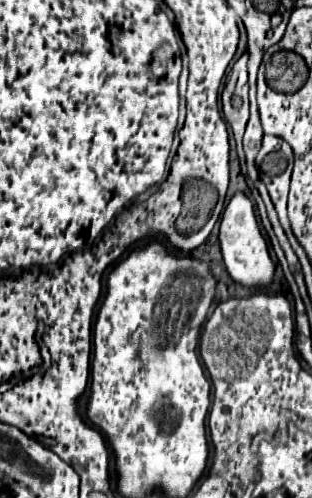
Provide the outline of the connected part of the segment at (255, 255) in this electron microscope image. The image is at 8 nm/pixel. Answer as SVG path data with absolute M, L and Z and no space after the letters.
M237 192L231 198L231 202L225 206L219 242L221 242L221 252L223 252L227 272L235 282L243 286L253 286L253 288L263 288L271 284L275 268L267 250L267 242L259 232L259 224L257 224L257 216L255 216L251 200L241 192Z

